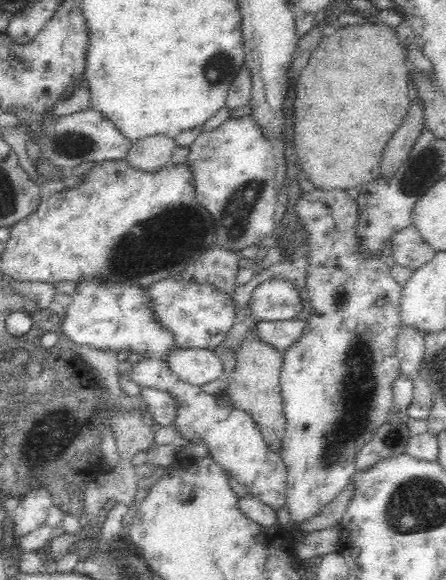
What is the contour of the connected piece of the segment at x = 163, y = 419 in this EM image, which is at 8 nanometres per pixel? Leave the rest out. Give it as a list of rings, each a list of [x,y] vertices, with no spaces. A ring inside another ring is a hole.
[[[141,388],[140,397],[147,405],[146,417],[159,426],[171,425],[177,419],[177,400],[169,392]]]

